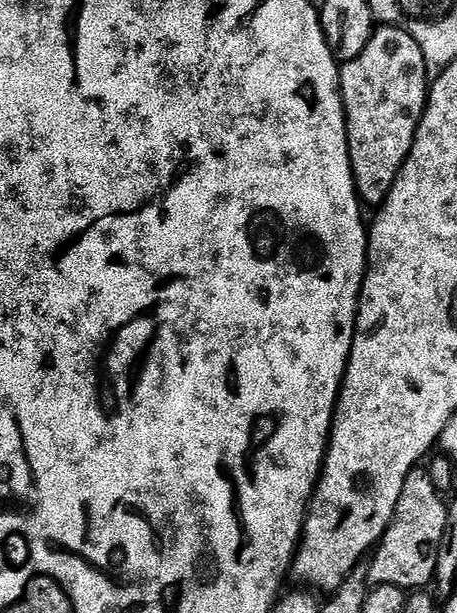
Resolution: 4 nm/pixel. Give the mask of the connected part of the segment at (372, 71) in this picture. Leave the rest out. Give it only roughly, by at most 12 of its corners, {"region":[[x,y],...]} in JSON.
{"region":[[376,27],[339,70],[364,205],[385,202],[427,108],[421,46]]}

